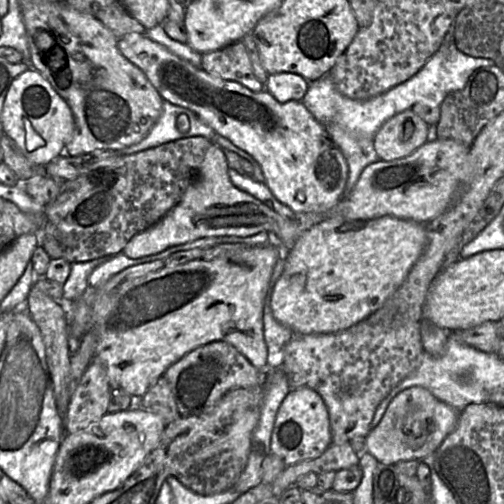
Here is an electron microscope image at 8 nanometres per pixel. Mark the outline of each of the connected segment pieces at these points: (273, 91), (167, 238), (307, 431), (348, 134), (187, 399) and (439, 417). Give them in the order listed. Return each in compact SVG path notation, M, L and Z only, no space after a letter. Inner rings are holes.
M281 72L268 75L264 88L278 102L285 103L290 100L303 99L308 88L309 81L299 74Z
M212 143L206 150L196 178L181 201L156 224L135 235L123 249L124 254L131 259L138 259L204 237L246 237L261 231L271 232L283 251L291 249L307 229L304 218L298 215L293 218L283 217L236 188L230 181L228 169L224 150Z
M308 387L291 389L277 412L271 436L270 451L288 467L319 457L331 443L329 412L323 398Z
M451 29L437 52L411 78L380 95L366 100L355 100L341 95L339 110L334 117L334 121L323 127L333 143L343 153L348 165L345 195L352 191L363 170L369 164L379 161L374 149L374 137L387 120L404 110L412 108L416 103L440 106L449 93L462 89L476 70L488 66L495 66L495 63L490 59L473 57L461 52L452 39Z
M214 341L202 345L173 363L163 376L173 392L178 411L183 417L199 416L210 412L231 390L264 384L266 372L254 367L232 345Z
M423 387L406 388L393 399L379 424L365 436L365 452L384 464L413 459L421 461L434 454L445 437L456 428L459 414Z

